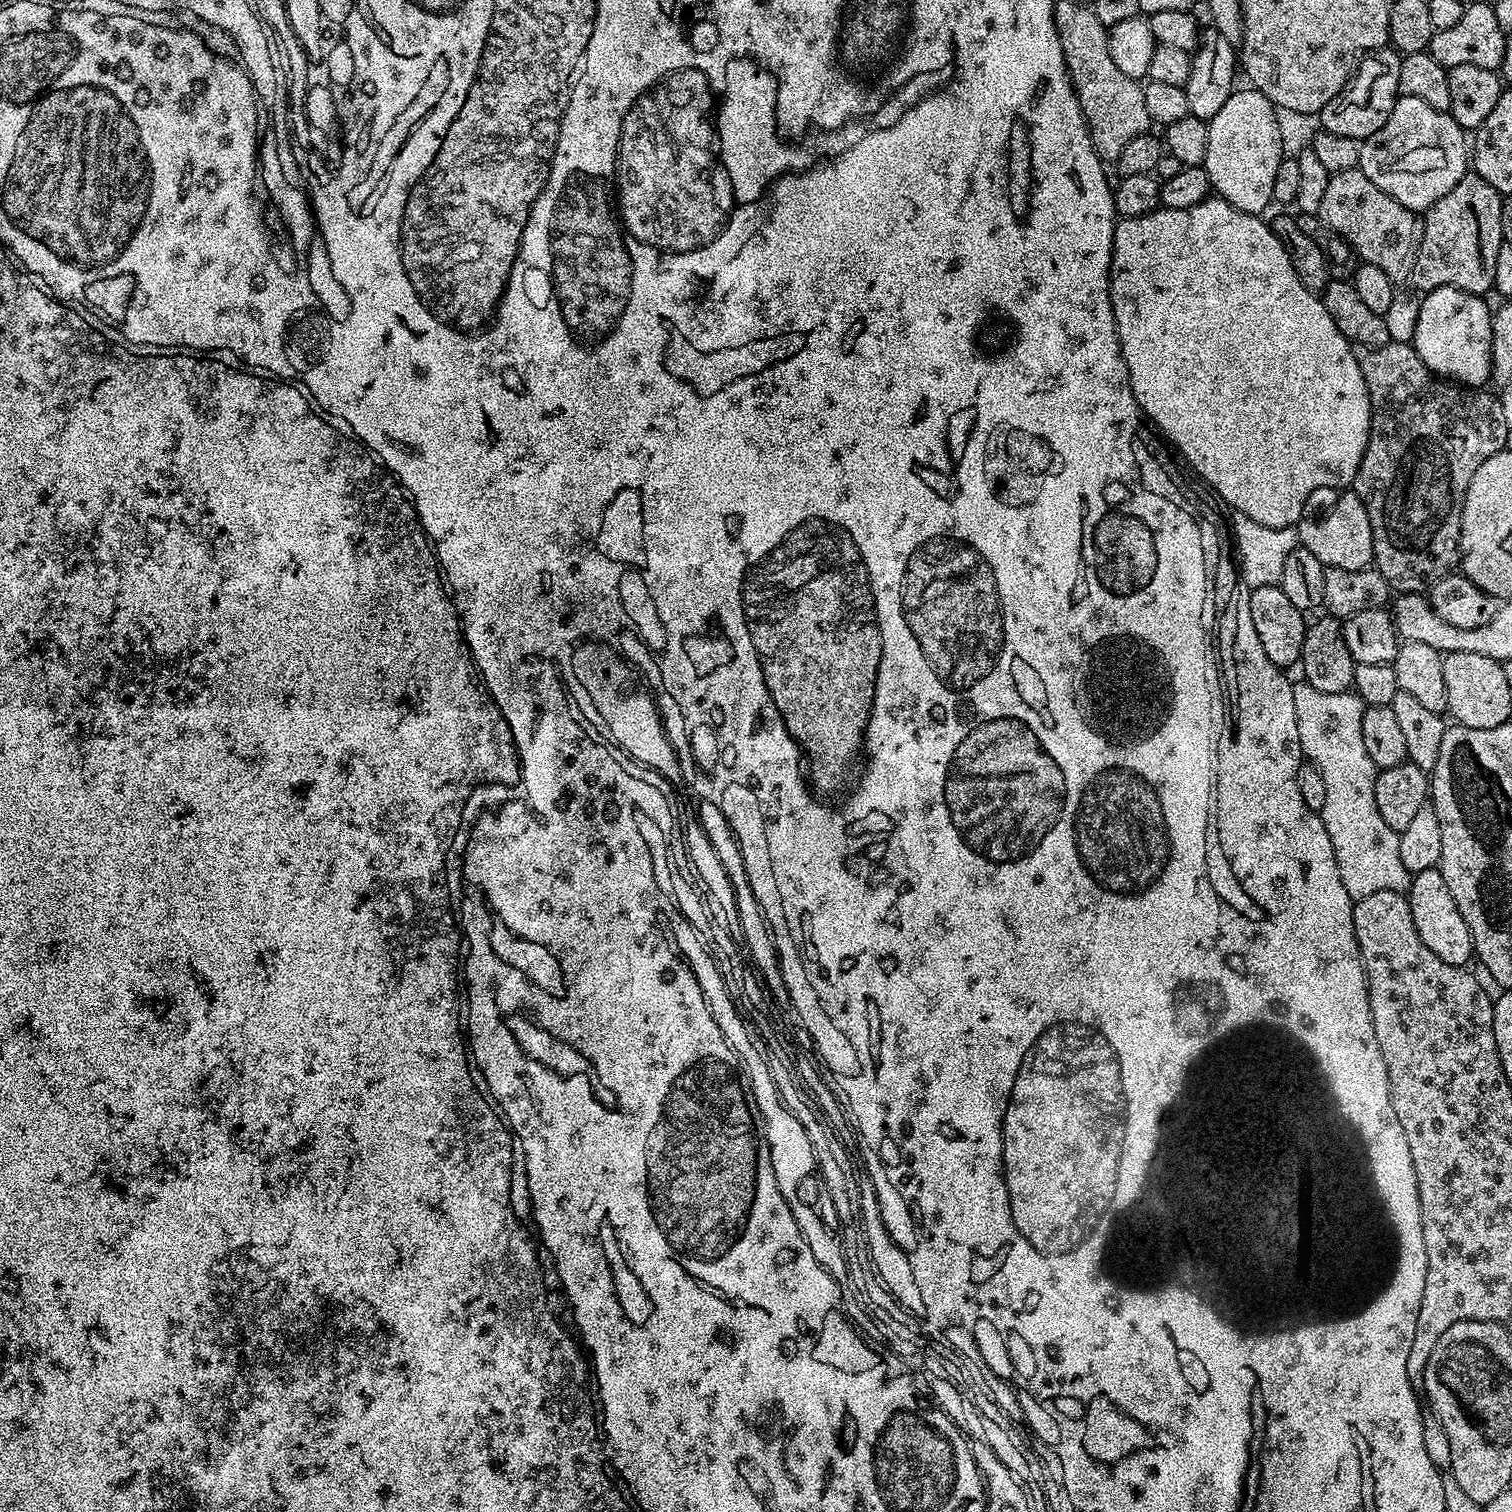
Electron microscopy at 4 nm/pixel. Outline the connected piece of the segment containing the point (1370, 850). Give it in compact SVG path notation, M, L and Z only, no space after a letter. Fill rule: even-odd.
M1306 682L1293 683L1292 689L1300 751L1307 759L1309 756L1313 766L1320 771L1324 805L1319 805L1318 815L1326 826L1326 834L1330 834L1330 846L1334 846L1334 858L1338 862L1338 874L1342 874L1342 886L1346 886L1346 894L1350 894L1355 902L1366 898L1366 894L1378 894L1378 890L1407 893L1412 885L1413 873L1402 866L1402 854L1398 850L1400 833L1386 826L1382 814L1378 814L1378 802L1374 802L1374 782L1378 770L1374 762L1370 762L1370 754L1366 754L1366 745L1362 742L1362 714L1366 707L1364 701L1352 690L1326 694L1322 690L1314 690L1314 686Z

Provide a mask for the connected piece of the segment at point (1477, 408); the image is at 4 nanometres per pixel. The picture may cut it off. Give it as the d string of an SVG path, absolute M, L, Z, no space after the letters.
M1389 342L1377 348L1353 344L1352 353L1358 362L1358 370L1362 370L1362 378L1366 382L1366 390L1372 407L1372 421L1370 422L1364 457L1358 466L1351 487L1358 494L1358 498L1362 498L1362 502L1366 506L1366 514L1370 514L1374 567L1382 574L1382 578L1386 578L1389 589L1393 593L1423 593L1431 588L1434 582L1438 582L1442 577L1449 575L1459 565L1460 515L1464 505L1464 495L1470 486L1470 478L1474 474L1474 470L1478 470L1478 466L1482 466L1482 462L1486 462L1486 458L1490 458L1496 452L1505 451L1504 443L1508 435L1510 435L1510 426L1506 422L1506 414L1502 414L1502 402L1499 395L1493 394L1491 396L1490 393L1484 392L1488 390L1457 387L1455 383L1437 376L1436 373L1431 372L1425 366L1422 358L1418 358L1416 349L1412 347L1411 343L1395 344L1395 342Z

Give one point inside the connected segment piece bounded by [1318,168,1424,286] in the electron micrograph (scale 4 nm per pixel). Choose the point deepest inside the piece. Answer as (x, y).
(1383, 233)

